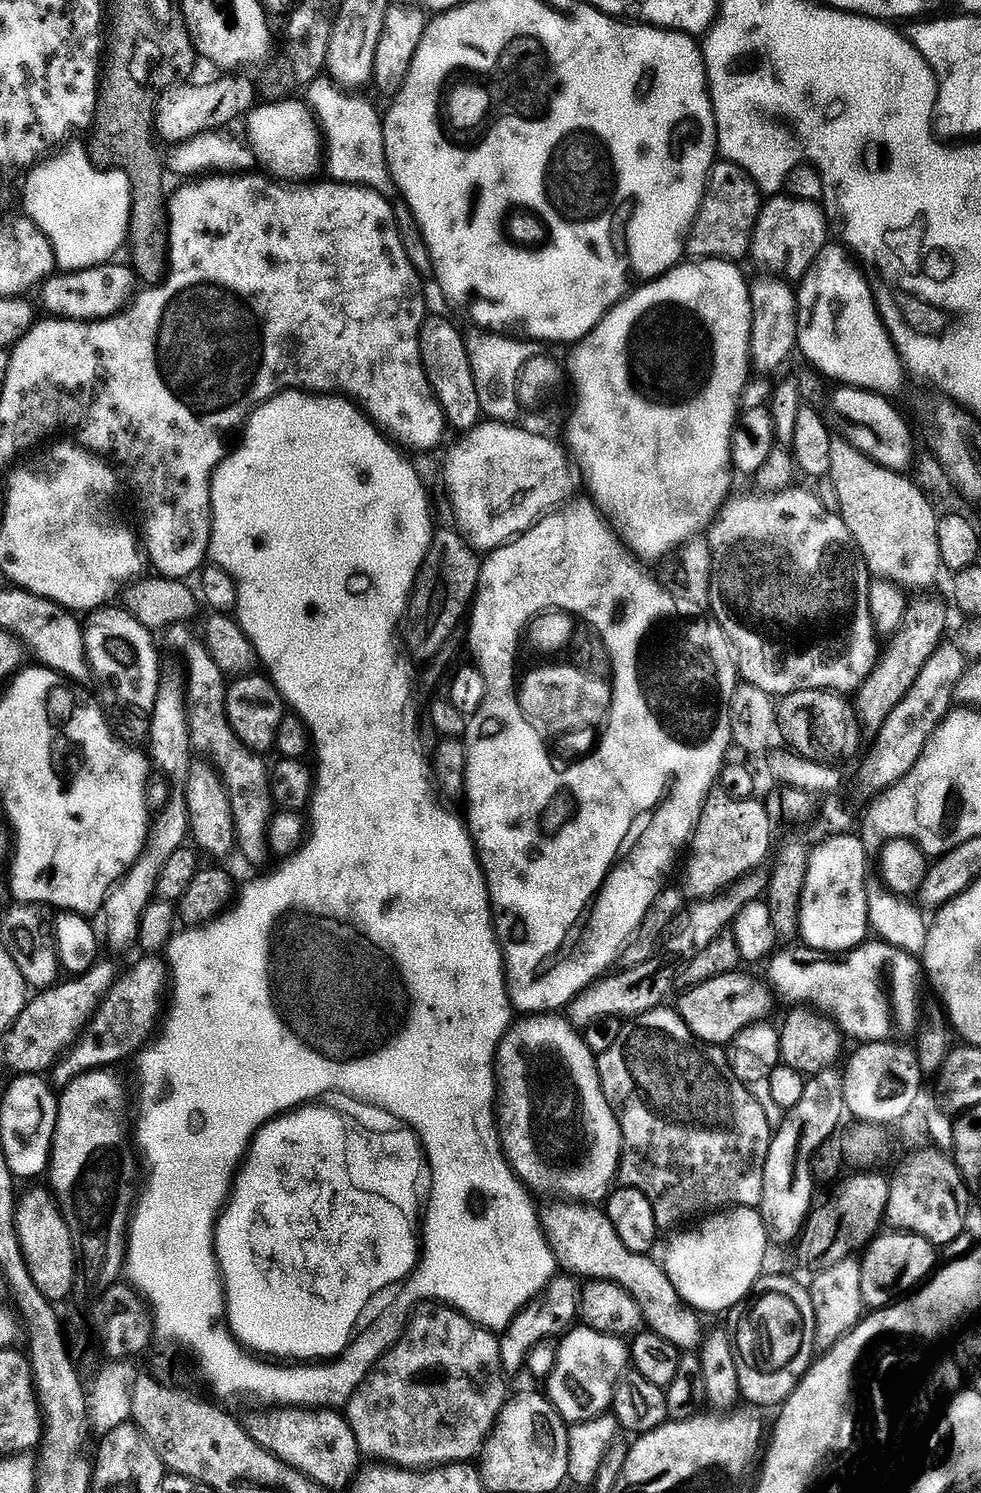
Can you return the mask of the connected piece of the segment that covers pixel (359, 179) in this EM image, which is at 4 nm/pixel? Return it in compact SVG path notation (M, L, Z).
M317 78L307 85L307 103L310 105L319 127L322 129L322 140L328 146L328 172L333 181L345 184L359 184L385 194L393 191L394 185L388 174L388 159L384 153L384 121L381 113L368 100L360 96L351 96L331 78Z

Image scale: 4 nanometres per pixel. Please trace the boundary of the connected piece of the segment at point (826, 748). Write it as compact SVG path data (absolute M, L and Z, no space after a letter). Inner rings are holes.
M802 690L783 697L778 704L778 726L792 743L795 755L821 762L859 757L860 743L866 740L853 701L839 691Z

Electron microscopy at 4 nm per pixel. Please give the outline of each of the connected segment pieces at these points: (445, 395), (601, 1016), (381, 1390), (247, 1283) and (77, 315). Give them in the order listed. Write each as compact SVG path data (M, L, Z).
M429 315L420 331L420 357L426 378L432 387L432 394L440 403L447 427L457 428L460 434L471 432L482 420L465 337L465 333L460 333L444 316Z
M645 959L644 963L625 967L625 972L617 976L605 975L572 999L566 1009L566 1019L572 1028L583 1030L599 1020L625 1018L624 1016L644 1016L652 1012L664 1000L664 995L674 984L674 972L664 960Z
M425 1302L419 1305L411 1313L404 1334L398 1343L377 1362L375 1368L368 1373L368 1377L360 1383L356 1393L348 1399L346 1419L354 1432L354 1438L358 1442L361 1453L367 1459L369 1456L372 1459L369 1461L372 1462L383 1462L388 1466L413 1470L427 1470L442 1464L462 1464L475 1461L484 1451L484 1444L488 1441L488 1435L492 1432L492 1427L495 1426L496 1419L499 1418L500 1411L504 1409L504 1405L510 1396L510 1391L508 1392L507 1386L504 1385L504 1372L500 1367L502 1367L500 1342L495 1331L474 1323L469 1316L456 1311L455 1308L443 1302Z
M342 1088L342 1092L330 1102L298 1102L298 1110L276 1110L270 1118L266 1118L254 1132L254 1140L246 1138L240 1156L232 1162L232 1176L226 1180L224 1194L214 1211L218 1216L216 1238L208 1244L208 1253L214 1260L216 1296L220 1298L219 1310L212 1313L220 1318L218 1328L222 1339L226 1340L226 1346L240 1351L242 1359L250 1364L267 1364L276 1373L325 1371L333 1368L335 1363L340 1363L346 1350L363 1339L363 1335L391 1307L398 1306L400 1296L415 1279L420 1257L426 1254L423 1215L435 1199L433 1174L434 1166L420 1127L408 1121L407 1116L399 1116L399 1113L387 1108L383 1101L363 1091L357 1093Z
M109 262L95 268L68 270L43 281L45 313L62 320L106 320L117 315L137 295L138 281L127 263Z

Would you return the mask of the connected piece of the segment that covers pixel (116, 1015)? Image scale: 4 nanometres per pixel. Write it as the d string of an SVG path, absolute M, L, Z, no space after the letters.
M146 954L135 964L128 976L123 975L117 979L90 1021L90 1032L98 1037L98 1042L94 1037L85 1035L61 1057L52 1070L52 1082L55 1087L63 1088L84 1072L95 1071L99 1067L98 1062L104 1061L108 1054L114 1058L124 1058L138 1051L149 1040L155 1028L158 1028L162 1008L160 1012L159 998L154 994L148 994L148 985L152 982L151 978L160 977L165 968L165 961L159 955Z

